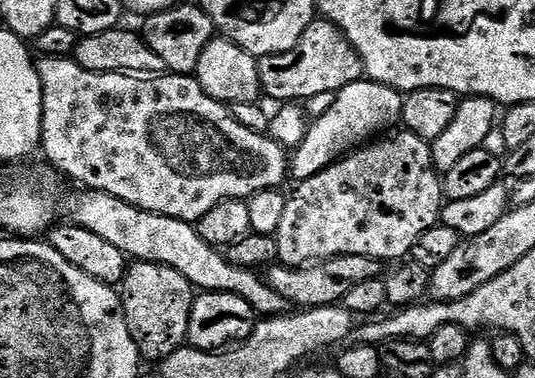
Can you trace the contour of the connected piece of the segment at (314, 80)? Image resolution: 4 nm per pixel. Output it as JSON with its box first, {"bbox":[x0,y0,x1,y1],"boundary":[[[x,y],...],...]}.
{"bbox":[258,17,365,105],"boundary":[[[317,17],[306,33],[302,33],[294,49],[281,55],[265,55],[259,60],[258,77],[265,96],[277,99],[280,105],[296,105],[323,94],[336,94],[346,85],[361,82],[365,78],[364,62],[339,27],[326,18]]]}

